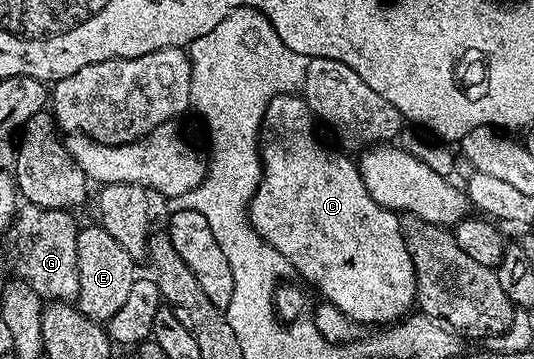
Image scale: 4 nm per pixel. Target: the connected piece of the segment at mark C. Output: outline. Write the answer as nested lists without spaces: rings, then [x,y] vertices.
[[[298,93],[282,94],[277,96],[269,104],[269,108],[263,117],[261,127],[261,165],[263,176],[259,179],[259,187],[255,189],[255,195],[251,198],[249,207],[249,221],[255,227],[256,232],[272,246],[281,256],[285,256],[288,267],[295,270],[307,282],[312,282],[317,289],[323,293],[322,297],[326,301],[333,303],[344,316],[351,319],[352,323],[359,322],[389,322],[395,324],[400,321],[416,305],[415,300],[415,269],[413,260],[409,260],[409,248],[405,248],[405,240],[401,232],[401,218],[394,210],[387,210],[365,188],[365,182],[361,180],[358,165],[351,162],[343,154],[338,154],[335,150],[330,150],[325,143],[319,139],[319,134],[315,131],[317,119],[315,113],[309,108],[309,104]]]

